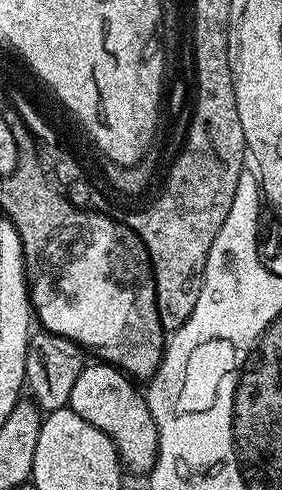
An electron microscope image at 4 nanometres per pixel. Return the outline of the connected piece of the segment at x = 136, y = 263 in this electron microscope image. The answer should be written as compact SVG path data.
M99 217L91 223L93 225L89 227L89 237L87 237L89 243L85 239L85 243L79 245L79 251L89 253L89 257L85 255L85 261L81 255L75 257L75 261L65 261L65 257L61 255L67 255L69 249L65 251L61 243L57 243L51 249L47 247L45 239L21 239L21 243L27 243L21 245L25 254L25 263L31 263L31 269L25 269L25 277L32 310L36 318L37 315L41 318L40 326L44 330L72 339L86 352L94 351L97 354L94 356L98 360L124 371L134 380L148 381L152 379L157 366L161 364L167 342L166 332L161 330L163 315L157 301L156 282L149 273L149 268L145 266L145 252L142 251L141 244L137 243L137 239L133 239L133 236L121 227L112 226L109 218Z

